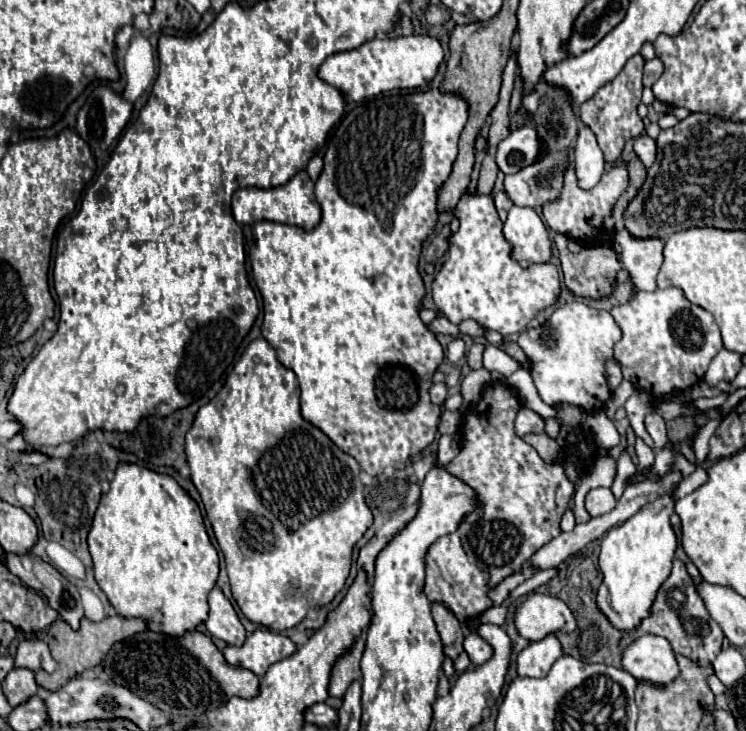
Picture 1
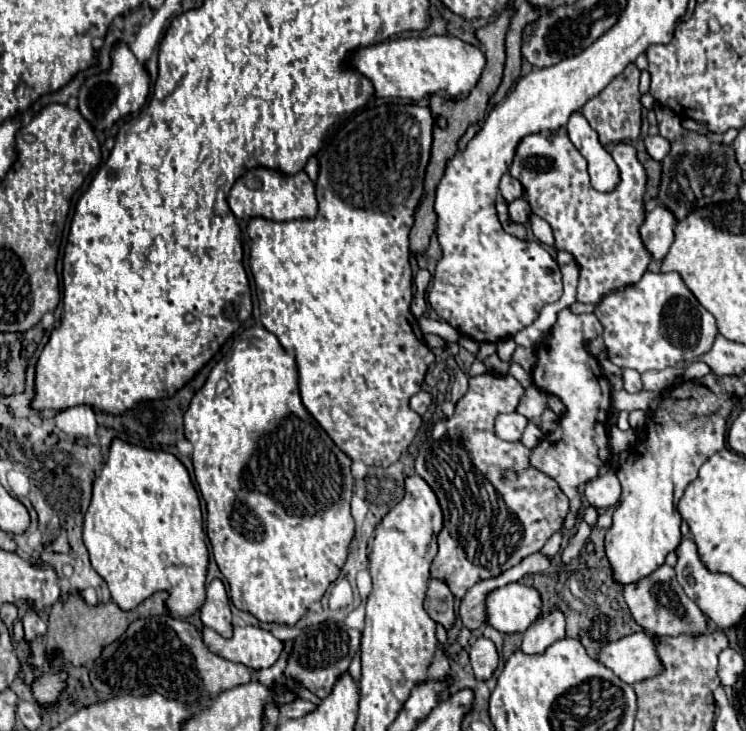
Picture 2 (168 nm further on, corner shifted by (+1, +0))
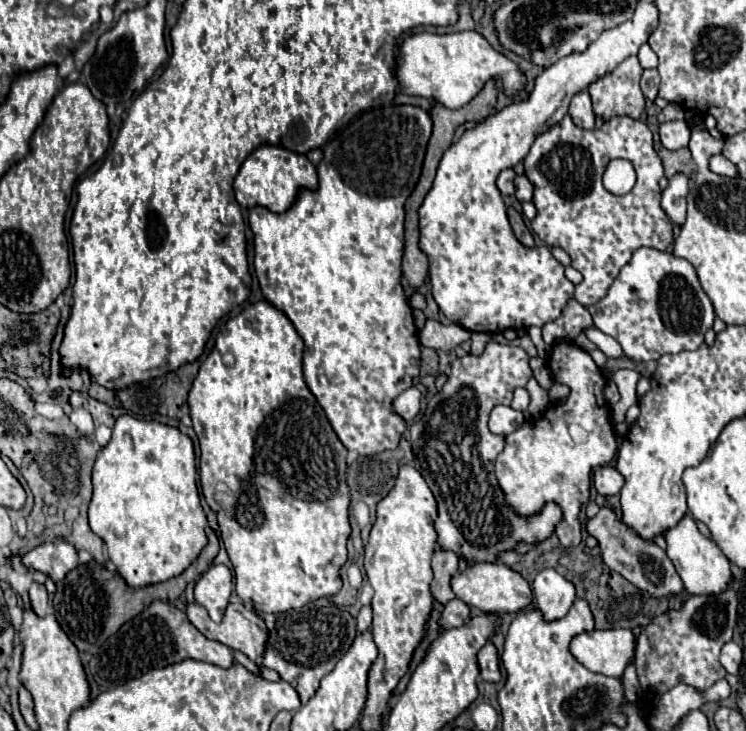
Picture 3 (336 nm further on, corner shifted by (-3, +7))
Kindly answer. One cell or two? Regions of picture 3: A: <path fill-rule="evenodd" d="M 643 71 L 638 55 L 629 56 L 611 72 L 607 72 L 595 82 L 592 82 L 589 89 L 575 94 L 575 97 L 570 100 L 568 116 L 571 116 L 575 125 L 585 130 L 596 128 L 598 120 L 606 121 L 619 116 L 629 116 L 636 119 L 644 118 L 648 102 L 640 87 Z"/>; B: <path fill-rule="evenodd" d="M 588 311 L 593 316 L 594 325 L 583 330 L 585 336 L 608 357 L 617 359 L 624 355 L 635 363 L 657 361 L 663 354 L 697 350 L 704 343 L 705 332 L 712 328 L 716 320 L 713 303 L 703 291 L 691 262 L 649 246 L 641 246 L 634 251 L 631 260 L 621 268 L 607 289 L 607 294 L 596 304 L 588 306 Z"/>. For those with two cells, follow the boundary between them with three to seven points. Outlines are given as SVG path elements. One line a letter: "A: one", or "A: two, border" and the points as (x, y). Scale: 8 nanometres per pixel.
A: two, border (588, 89), (592, 110), (597, 120)
B: two, border (594, 325), (604, 333), (611, 335), (624, 354)

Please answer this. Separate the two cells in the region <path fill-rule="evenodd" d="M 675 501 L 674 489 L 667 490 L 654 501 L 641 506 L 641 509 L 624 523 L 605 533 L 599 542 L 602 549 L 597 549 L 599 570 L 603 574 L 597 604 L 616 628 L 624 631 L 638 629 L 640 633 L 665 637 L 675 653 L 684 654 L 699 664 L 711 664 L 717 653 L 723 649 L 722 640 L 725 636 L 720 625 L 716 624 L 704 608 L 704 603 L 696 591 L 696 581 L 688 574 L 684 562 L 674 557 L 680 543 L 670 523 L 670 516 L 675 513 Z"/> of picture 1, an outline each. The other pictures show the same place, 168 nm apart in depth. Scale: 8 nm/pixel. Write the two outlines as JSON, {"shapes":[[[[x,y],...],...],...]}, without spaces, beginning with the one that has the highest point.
{"shapes":[[[[674,489],[667,490],[665,494],[647,505],[641,506],[636,514],[626,519],[617,527],[612,527],[600,540],[602,549],[598,548],[599,570],[603,574],[602,584],[598,589],[597,604],[600,611],[606,615],[612,625],[624,631],[638,629],[642,619],[648,617],[653,598],[656,598],[657,590],[668,579],[673,566],[673,559],[680,540],[676,537],[670,516],[675,513]]],[[[673,559],[668,579],[657,590],[653,598],[648,617],[642,619],[638,628],[640,633],[650,633],[665,637],[675,653],[684,654],[699,664],[711,664],[722,648],[725,638],[720,625],[712,619],[704,608],[700,595],[696,591],[696,581],[688,574],[684,562]]]]}

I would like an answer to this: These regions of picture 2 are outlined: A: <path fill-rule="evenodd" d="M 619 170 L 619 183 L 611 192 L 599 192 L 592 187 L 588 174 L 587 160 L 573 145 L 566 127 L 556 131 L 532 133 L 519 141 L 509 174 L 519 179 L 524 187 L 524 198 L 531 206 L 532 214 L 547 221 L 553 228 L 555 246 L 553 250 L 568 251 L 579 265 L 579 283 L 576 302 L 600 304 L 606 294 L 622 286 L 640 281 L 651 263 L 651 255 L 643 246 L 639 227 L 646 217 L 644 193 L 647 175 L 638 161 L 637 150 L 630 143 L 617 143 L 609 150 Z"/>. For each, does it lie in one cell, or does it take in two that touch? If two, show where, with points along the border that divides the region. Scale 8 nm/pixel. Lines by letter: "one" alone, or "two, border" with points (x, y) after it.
A: one

